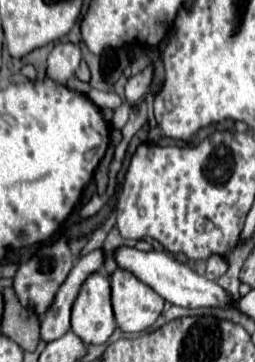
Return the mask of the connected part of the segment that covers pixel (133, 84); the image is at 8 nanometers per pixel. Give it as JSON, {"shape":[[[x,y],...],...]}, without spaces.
{"shape":[[[148,66],[144,72],[132,76],[126,84],[126,104],[132,104],[132,102],[140,100],[148,92],[150,80],[152,80],[152,66]]]}

